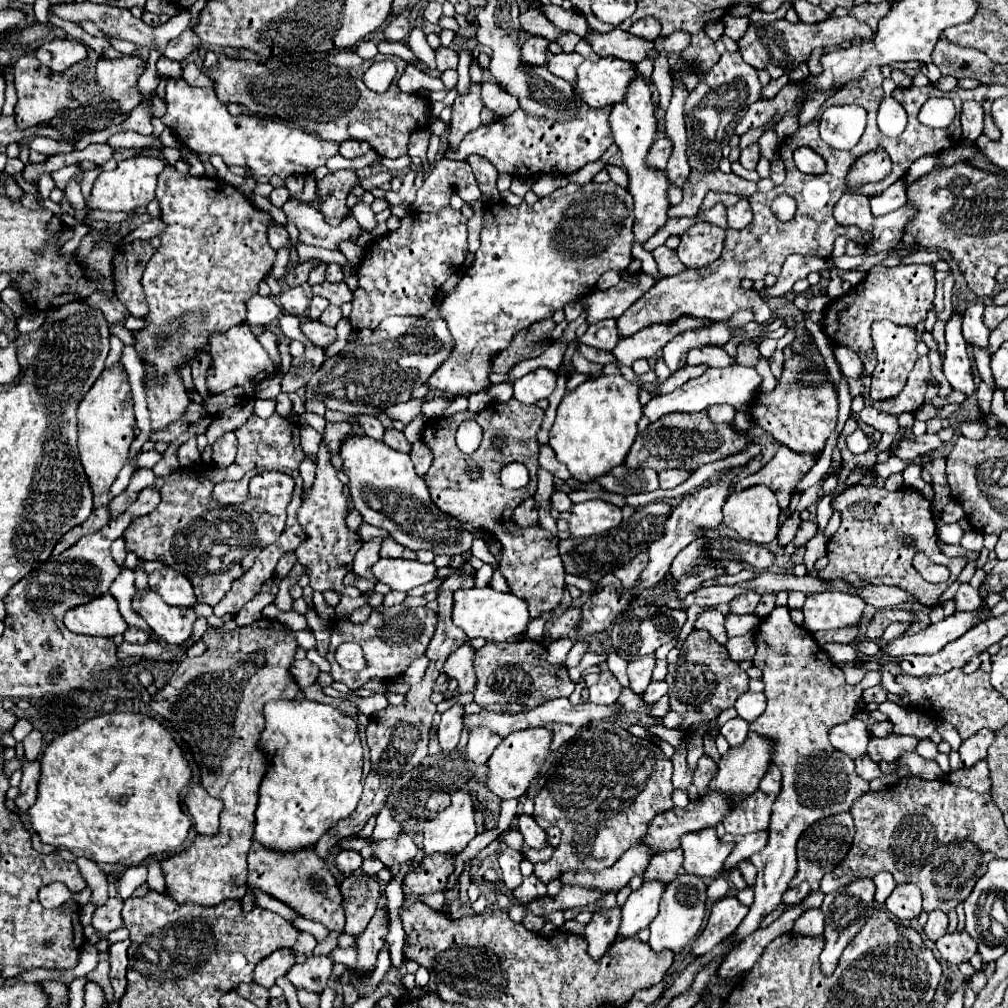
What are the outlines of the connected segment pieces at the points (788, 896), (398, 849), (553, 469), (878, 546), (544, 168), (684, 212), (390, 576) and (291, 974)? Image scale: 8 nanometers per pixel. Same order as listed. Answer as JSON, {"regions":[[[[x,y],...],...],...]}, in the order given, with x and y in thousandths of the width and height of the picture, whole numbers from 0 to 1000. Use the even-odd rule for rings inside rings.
{"regions":[[[[792,878],[792,880],[784,880],[778,888],[776,888],[776,894],[780,896],[780,898],[792,898],[792,896],[796,896],[798,892],[800,892],[800,888],[804,886],[804,882],[802,882],[802,878]]],[[[399,826],[393,832],[383,832],[383,834],[373,834],[369,836],[371,850],[375,850],[383,860],[389,858],[399,858],[399,856],[411,856],[415,840],[409,834],[409,828]]],[[[542,439],[542,441],[536,441],[536,451],[534,451],[534,455],[536,455],[536,461],[538,461],[540,465],[544,465],[548,471],[556,473],[558,477],[562,477],[562,475],[565,473],[563,463],[552,455],[552,451],[550,451],[550,447],[548,447],[548,443],[546,443],[544,439]]],[[[855,479],[839,483],[829,495],[827,503],[835,509],[833,525],[823,533],[821,539],[821,561],[813,566],[815,574],[829,574],[841,568],[857,570],[865,580],[887,580],[901,586],[915,600],[929,600],[933,590],[950,574],[952,566],[958,563],[956,553],[938,553],[933,549],[929,539],[929,517],[925,509],[925,499],[911,487],[899,483],[887,489],[873,483],[859,483]],[[909,549],[921,551],[927,559],[938,561],[942,564],[942,574],[938,578],[925,580],[907,564],[905,553]]],[[[579,104],[577,110],[567,116],[567,120],[548,122],[522,114],[518,108],[514,108],[508,114],[490,120],[488,124],[470,128],[454,142],[454,146],[444,146],[440,156],[460,160],[464,154],[472,152],[482,156],[494,168],[494,172],[506,172],[510,176],[528,176],[532,172],[565,174],[581,162],[595,158],[595,154],[609,142],[603,114],[605,106],[587,108]]],[[[687,168],[681,184],[677,186],[679,197],[671,205],[663,207],[665,215],[688,215],[696,203],[696,197],[702,189],[712,189],[712,191],[730,191],[730,193],[748,193],[752,189],[750,182],[738,180],[736,176],[724,172],[716,172],[714,168],[706,170],[692,170]]],[[[377,555],[369,561],[369,568],[391,586],[407,586],[409,582],[429,576],[433,561],[407,555]]],[[[312,947],[306,949],[300,957],[290,957],[290,961],[284,965],[284,971],[292,977],[294,983],[304,981],[312,985],[319,985],[323,981],[323,975],[329,967],[331,953],[327,947]]]]}

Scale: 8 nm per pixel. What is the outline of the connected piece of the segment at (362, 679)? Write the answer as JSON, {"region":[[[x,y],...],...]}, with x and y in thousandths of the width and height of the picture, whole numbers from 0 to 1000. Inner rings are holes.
{"region":[[[391,600],[391,602],[371,602],[369,610],[365,616],[351,620],[347,616],[329,616],[329,634],[327,634],[327,644],[325,644],[325,656],[329,660],[329,672],[331,676],[341,676],[343,682],[347,684],[357,684],[365,674],[377,672],[381,676],[387,676],[401,668],[407,660],[409,654],[417,652],[423,648],[423,642],[431,630],[433,624],[433,610],[425,602],[403,602],[403,600]],[[407,618],[413,618],[415,622],[407,622]],[[341,636],[351,636],[359,640],[365,662],[361,666],[343,666],[335,660],[333,656],[333,642]]]}

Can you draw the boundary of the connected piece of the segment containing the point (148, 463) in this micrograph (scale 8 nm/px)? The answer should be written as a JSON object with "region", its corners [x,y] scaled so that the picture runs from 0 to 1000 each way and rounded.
{"region":[[[153,445],[149,447],[139,448],[136,452],[135,460],[142,464],[151,464],[157,457],[159,457],[159,449],[155,449]]]}

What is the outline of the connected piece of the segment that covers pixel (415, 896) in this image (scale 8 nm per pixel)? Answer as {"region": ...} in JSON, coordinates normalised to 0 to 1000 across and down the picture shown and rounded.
{"region":[[[421,848],[419,854],[409,862],[409,866],[401,870],[399,902],[407,902],[409,896],[415,896],[427,886],[442,886],[442,876],[450,866],[450,854],[452,852],[448,848]]]}

